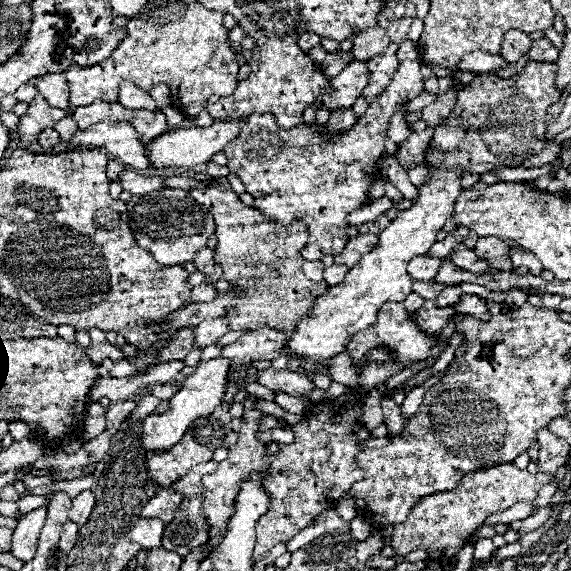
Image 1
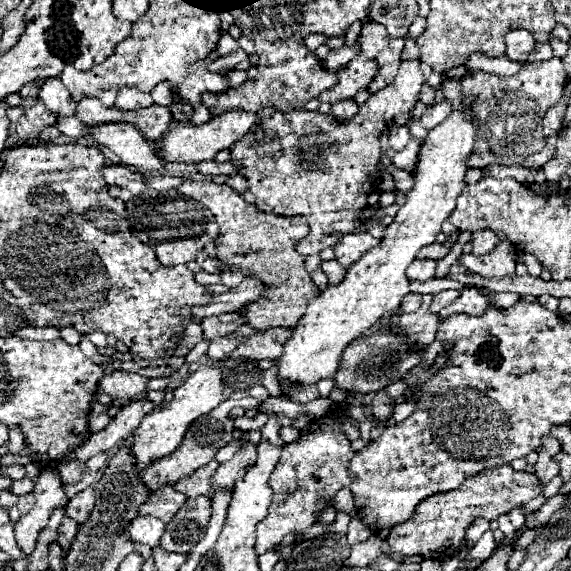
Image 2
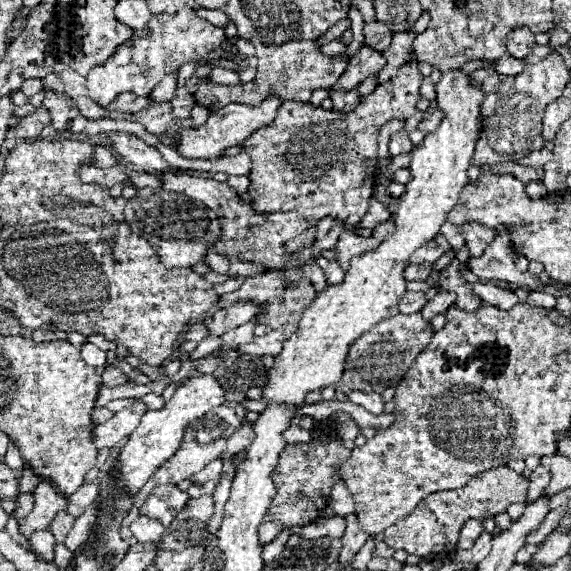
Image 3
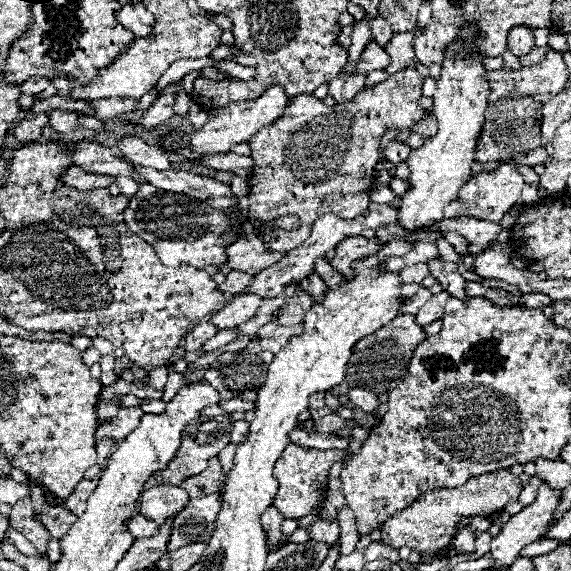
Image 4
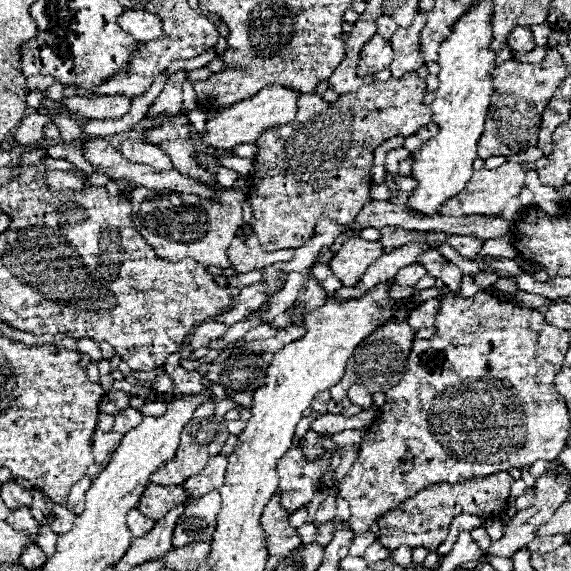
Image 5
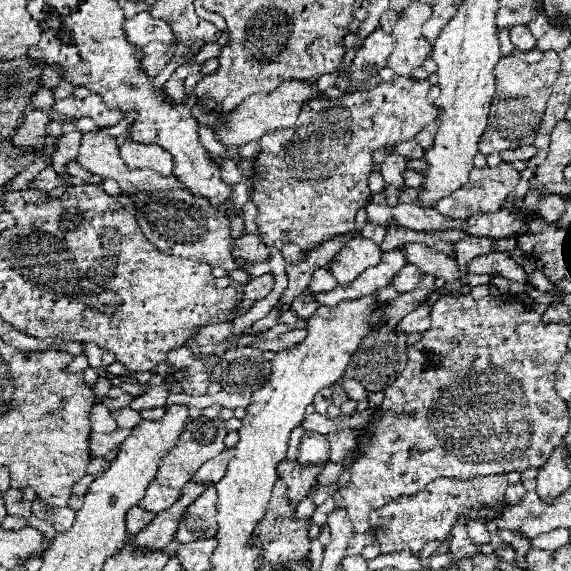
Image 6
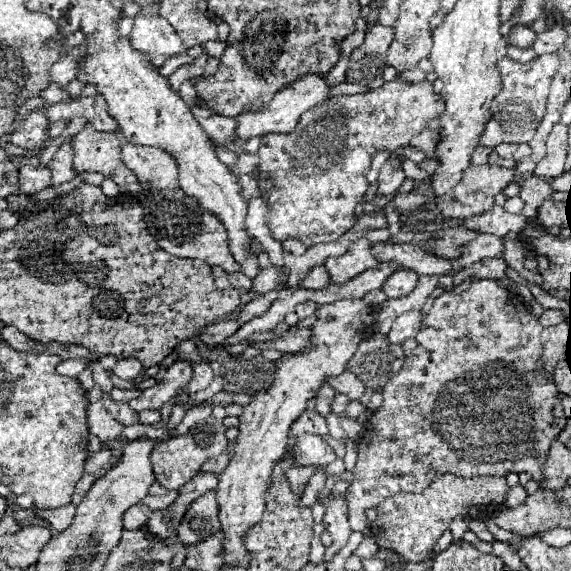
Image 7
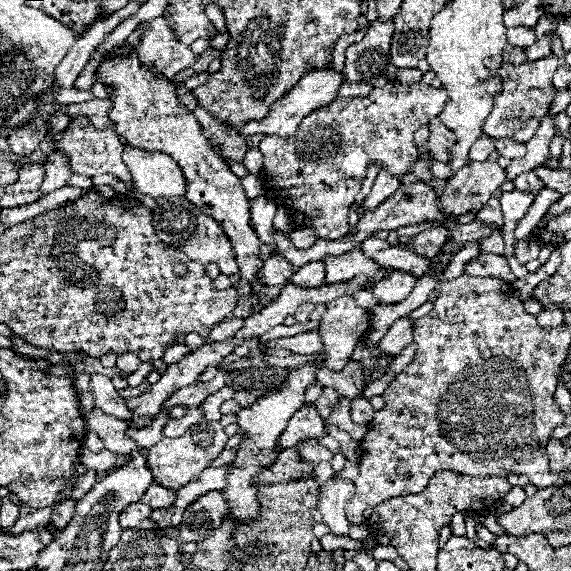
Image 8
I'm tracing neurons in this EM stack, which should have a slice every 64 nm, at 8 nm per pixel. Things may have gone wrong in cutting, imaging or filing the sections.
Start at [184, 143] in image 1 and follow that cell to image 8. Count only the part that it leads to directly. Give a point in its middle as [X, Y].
[319, 88]

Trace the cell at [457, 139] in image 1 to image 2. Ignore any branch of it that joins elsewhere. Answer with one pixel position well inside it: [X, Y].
[374, 287]

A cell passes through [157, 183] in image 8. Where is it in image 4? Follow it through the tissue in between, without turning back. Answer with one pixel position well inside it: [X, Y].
[139, 153]

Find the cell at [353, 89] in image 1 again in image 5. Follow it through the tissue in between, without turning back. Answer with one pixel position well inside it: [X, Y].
[377, 55]

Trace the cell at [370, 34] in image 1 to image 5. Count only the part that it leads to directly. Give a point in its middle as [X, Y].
[386, 25]

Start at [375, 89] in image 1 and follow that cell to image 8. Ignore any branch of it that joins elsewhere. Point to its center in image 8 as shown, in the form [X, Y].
[412, 25]

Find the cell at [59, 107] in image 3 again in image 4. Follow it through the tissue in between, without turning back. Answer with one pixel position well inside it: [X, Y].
[64, 122]

